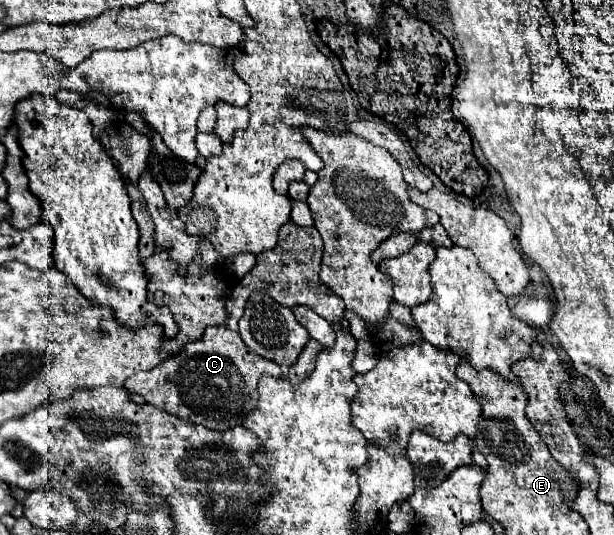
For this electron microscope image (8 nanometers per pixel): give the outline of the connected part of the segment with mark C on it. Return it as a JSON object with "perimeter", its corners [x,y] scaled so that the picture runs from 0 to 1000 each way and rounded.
{"perimeter":[[[340,609],[327,636],[301,643],[295,658],[269,673],[262,684],[207,707],[204,725],[213,736],[230,736],[252,763],[295,785],[347,804],[366,804],[383,796],[386,781],[419,759],[419,710],[428,695],[454,703],[458,688],[445,673],[432,673],[428,665],[402,654],[389,621],[373,609]]]}

